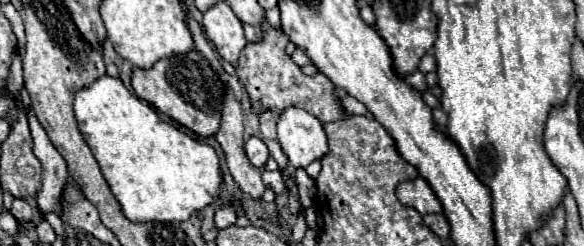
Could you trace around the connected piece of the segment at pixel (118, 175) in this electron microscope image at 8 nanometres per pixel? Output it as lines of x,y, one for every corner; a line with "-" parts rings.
102,76
90,86
76,92
74,114
82,138
90,146
104,180
112,188
112,194
122,206
124,216
132,222
184,222
192,214
198,214
204,206
220,198
222,174
218,156
212,146
188,136
180,126
166,122
148,102
134,96
120,78

